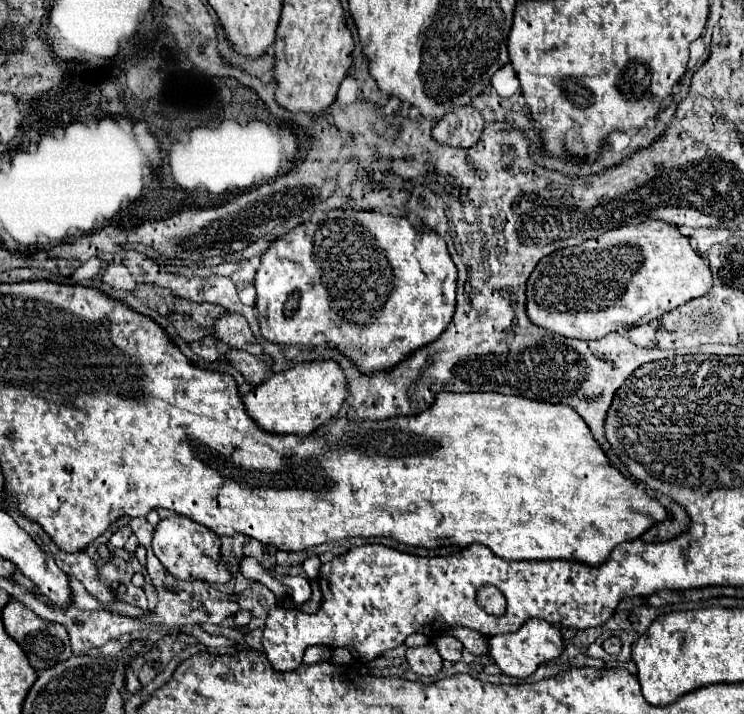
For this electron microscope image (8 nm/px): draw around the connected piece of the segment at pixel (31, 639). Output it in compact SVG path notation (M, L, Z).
M11 599L7 603L7 607L3 609L3 625L7 629L7 633L23 647L23 651L27 653L31 665L37 669L37 671L43 671L47 667L53 667L55 663L59 661L67 661L73 651L71 651L71 643L69 643L69 635L67 635L67 629L59 623L49 623L45 619L41 619L39 615L35 615L29 607L25 607L21 601L15 601Z

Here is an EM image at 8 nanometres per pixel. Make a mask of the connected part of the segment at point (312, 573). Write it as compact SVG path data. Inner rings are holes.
M307 557L303 561L303 569L305 569L305 573L307 573L309 579L317 579L319 577L319 569L321 569L319 557Z

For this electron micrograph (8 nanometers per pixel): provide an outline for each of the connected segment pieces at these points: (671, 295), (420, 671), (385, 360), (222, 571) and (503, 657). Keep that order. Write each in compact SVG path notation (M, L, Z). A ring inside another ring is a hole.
M647 219L639 225L611 229L577 247L567 247L543 257L527 281L527 313L533 323L553 333L575 339L601 339L623 327L645 325L695 297L703 297L711 287L711 267L689 245L689 239L673 223Z
M425 645L407 649L407 663L417 675L435 675L441 669L443 659L433 645Z
M333 209L325 213L325 217L319 223L305 223L285 237L277 239L271 243L271 247L261 255L261 263L255 275L255 289L257 289L257 319L261 327L261 335L277 345L299 345L299 347L329 347L337 349L341 355L351 359L363 375L373 375L381 371L391 371L395 365L399 365L403 359L407 359L413 351L437 341L441 333L449 327L453 313L455 313L455 281L457 281L457 269L449 257L445 239L437 235L435 231L419 231L415 229L405 217L393 217L393 215L383 215L383 213L371 213L371 211L343 211L343 209Z
M169 517L163 519L153 535L153 551L165 569L183 581L207 581L207 583L227 583L231 579L231 571L227 563L221 559L221 541L207 527L191 521L189 517Z
M529 619L519 631L495 635L495 637L489 639L489 655L491 655L491 659L499 665L499 669L505 675L517 677L517 679L525 679L541 663L557 659L563 653L563 649L565 649L565 645L563 645L561 631L555 625L551 625L551 623L543 621L543 619Z

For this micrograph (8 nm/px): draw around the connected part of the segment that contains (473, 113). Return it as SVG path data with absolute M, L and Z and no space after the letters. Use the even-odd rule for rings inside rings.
M469 105L469 107L461 107L459 111L453 111L453 115L443 117L433 127L431 135L441 145L469 149L479 141L483 127L485 121L481 119L479 111Z

